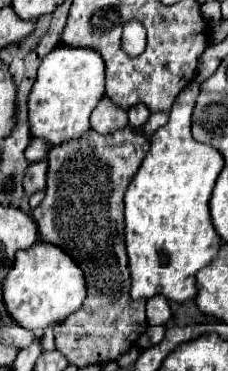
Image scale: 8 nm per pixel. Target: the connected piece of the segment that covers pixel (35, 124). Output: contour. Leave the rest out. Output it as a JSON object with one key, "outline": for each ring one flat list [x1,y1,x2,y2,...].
{"outline":[[58,45,50,51,38,67,38,77,28,101,32,135,44,137,50,145,60,145,88,131,90,113,104,95,104,71,104,59,96,49]]}

